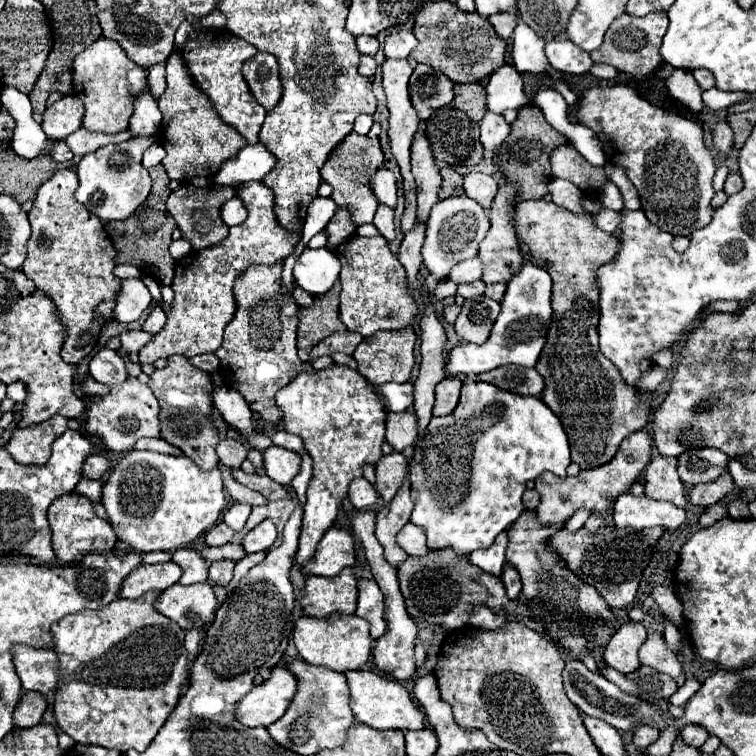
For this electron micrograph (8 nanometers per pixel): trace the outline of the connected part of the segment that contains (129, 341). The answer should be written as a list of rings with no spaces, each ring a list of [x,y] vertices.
[[[128,330],[128,332],[122,332],[118,338],[122,342],[120,350],[124,354],[130,354],[130,352],[138,352],[152,338],[152,334],[142,332],[142,330]]]

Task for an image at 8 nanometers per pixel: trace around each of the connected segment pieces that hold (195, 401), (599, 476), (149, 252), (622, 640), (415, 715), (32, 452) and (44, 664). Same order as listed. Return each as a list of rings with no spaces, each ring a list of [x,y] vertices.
[[[176,354],[168,358],[166,368],[156,370],[148,386],[152,388],[154,396],[160,402],[160,434],[162,438],[178,446],[194,464],[198,464],[202,470],[212,470],[218,466],[218,456],[216,456],[216,444],[220,442],[218,428],[212,424],[212,392],[214,386],[210,382],[210,374],[204,370],[196,368],[188,358],[182,354]]]
[[[638,430],[632,436],[624,438],[618,454],[608,462],[592,470],[584,470],[574,478],[560,478],[552,472],[540,474],[536,478],[536,490],[540,494],[540,506],[538,506],[538,520],[544,526],[554,526],[554,524],[566,524],[568,518],[574,514],[578,508],[588,508],[592,514],[602,514],[610,502],[614,502],[620,494],[628,492],[630,486],[638,480],[642,470],[650,464],[652,460],[652,440],[648,430]]]
[[[162,164],[150,170],[150,178],[152,178],[152,192],[140,204],[140,210],[136,210],[132,218],[120,222],[108,222],[106,232],[110,234],[112,244],[116,246],[116,264],[132,264],[142,274],[156,278],[160,284],[170,284],[174,276],[174,258],[170,256],[168,246],[172,242],[172,230],[176,228],[174,218],[166,210],[166,198],[170,194],[168,188],[170,178]]]
[[[628,622],[620,626],[604,650],[606,666],[618,670],[620,674],[636,672],[640,666],[638,648],[640,648],[640,642],[646,640],[646,636],[648,632],[640,622]]]
[[[348,670],[346,674],[350,688],[350,708],[356,722],[372,726],[376,730],[420,730],[424,728],[424,714],[414,706],[408,690],[392,678],[378,676],[368,670]]]
[[[52,416],[48,422],[16,428],[8,442],[8,452],[19,464],[46,464],[52,453],[52,442],[68,430],[64,416]]]
[[[16,644],[12,646],[12,658],[24,690],[36,690],[46,696],[58,686],[58,658],[52,648]]]

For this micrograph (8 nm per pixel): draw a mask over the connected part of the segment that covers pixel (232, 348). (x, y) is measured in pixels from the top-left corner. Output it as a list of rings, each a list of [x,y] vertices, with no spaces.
[[[282,264],[252,266],[238,278],[234,284],[236,314],[224,330],[222,346],[214,352],[220,360],[224,384],[240,392],[254,414],[274,424],[282,416],[276,408],[276,392],[296,374],[312,370],[312,366],[300,362],[296,354],[298,306],[292,296],[280,292],[280,272]]]

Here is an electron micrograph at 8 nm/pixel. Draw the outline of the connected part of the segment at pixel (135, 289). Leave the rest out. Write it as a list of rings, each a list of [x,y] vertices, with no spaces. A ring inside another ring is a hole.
[[[126,278],[122,280],[120,296],[118,296],[118,304],[116,304],[116,320],[118,322],[134,322],[140,318],[140,314],[148,308],[144,304],[151,304],[152,295],[140,278]],[[144,292],[144,296],[142,296]]]

